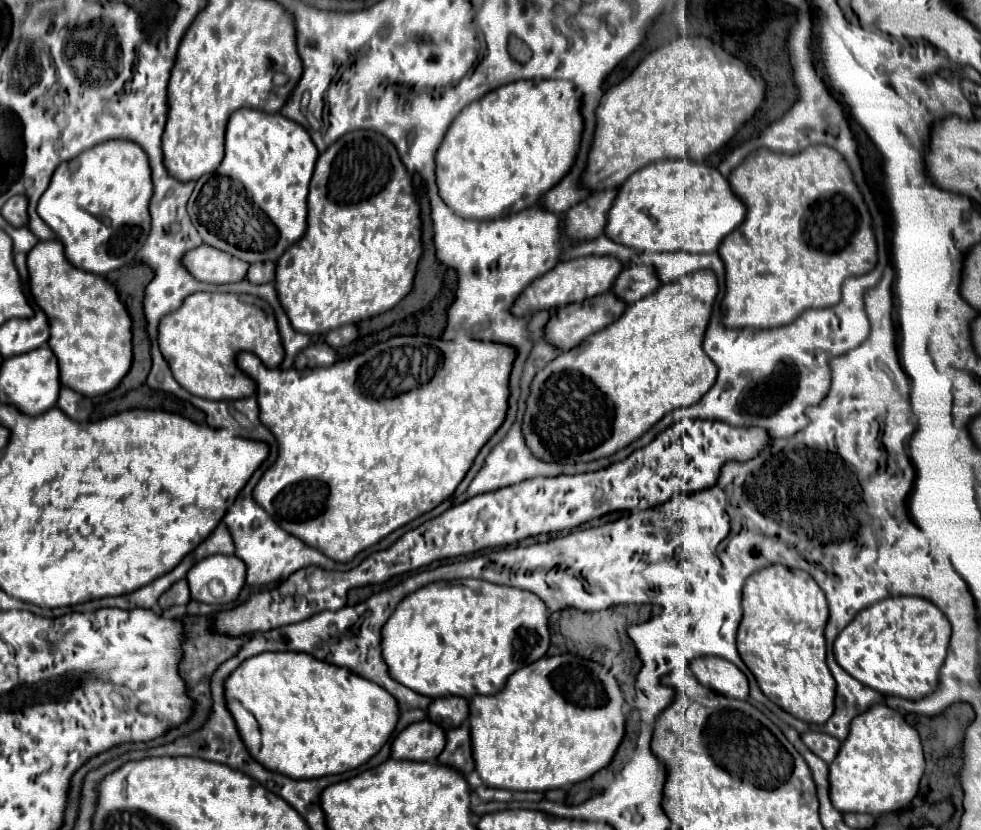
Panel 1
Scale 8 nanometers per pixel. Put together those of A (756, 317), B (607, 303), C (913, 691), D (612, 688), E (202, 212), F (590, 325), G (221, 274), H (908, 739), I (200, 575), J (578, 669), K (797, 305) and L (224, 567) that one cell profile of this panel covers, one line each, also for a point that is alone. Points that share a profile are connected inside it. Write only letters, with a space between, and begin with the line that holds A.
A K
B F
C
D J
E
G
H
I L

